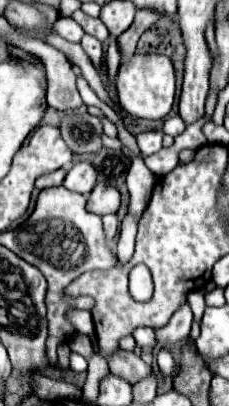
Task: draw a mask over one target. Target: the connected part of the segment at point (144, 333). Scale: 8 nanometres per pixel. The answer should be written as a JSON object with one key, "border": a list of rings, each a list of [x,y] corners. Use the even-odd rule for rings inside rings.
{"border":[[[137,328],[137,330],[133,332],[133,338],[135,338],[137,346],[141,346],[141,348],[155,348],[155,346],[157,346],[153,328]]]}

